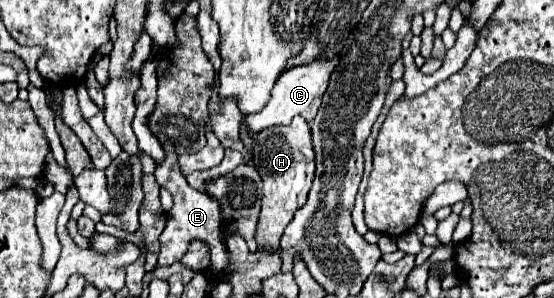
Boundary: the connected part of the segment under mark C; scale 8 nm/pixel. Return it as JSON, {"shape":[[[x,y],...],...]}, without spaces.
{"shape":[[[336,58],[334,60],[316,60],[312,64],[306,64],[306,66],[300,66],[300,68],[292,68],[288,72],[284,72],[280,76],[280,80],[276,80],[274,88],[272,88],[272,96],[270,96],[270,102],[256,114],[248,114],[244,118],[246,122],[246,128],[250,134],[258,134],[270,126],[288,126],[292,122],[294,116],[302,116],[304,120],[312,122],[318,108],[320,108],[320,102],[322,102],[322,96],[328,88],[328,80],[330,80],[330,74],[332,74],[332,68],[336,68]]]}

